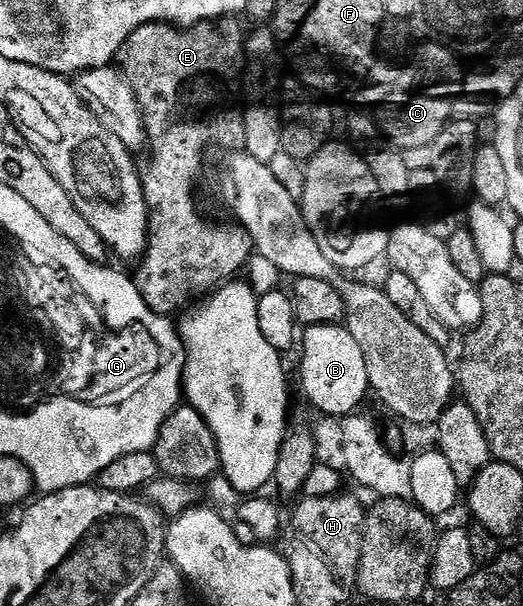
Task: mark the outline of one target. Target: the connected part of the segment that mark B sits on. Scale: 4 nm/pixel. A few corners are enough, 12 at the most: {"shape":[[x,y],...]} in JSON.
{"shape":[[341,324],[305,328],[301,388],[325,416],[370,395],[359,342]]}

